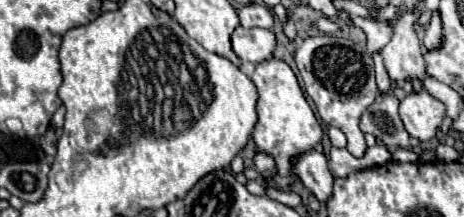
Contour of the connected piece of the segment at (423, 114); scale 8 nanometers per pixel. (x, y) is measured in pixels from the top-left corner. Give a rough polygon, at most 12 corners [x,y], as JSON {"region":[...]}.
{"region":[[411,92],[399,108],[405,130],[431,140],[445,104],[429,92]]}

